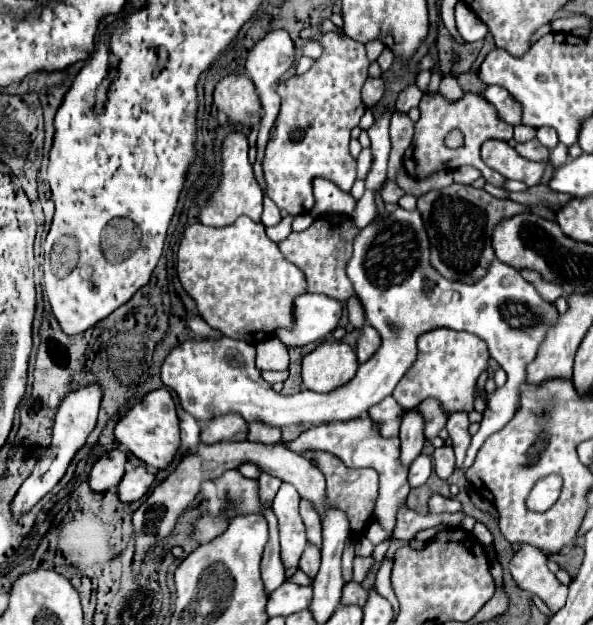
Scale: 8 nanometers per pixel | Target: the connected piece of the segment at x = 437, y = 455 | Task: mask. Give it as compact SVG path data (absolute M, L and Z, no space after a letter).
M441 446L433 452L433 462L435 462L435 472L439 478L447 480L453 470L455 470L455 454L451 446Z

